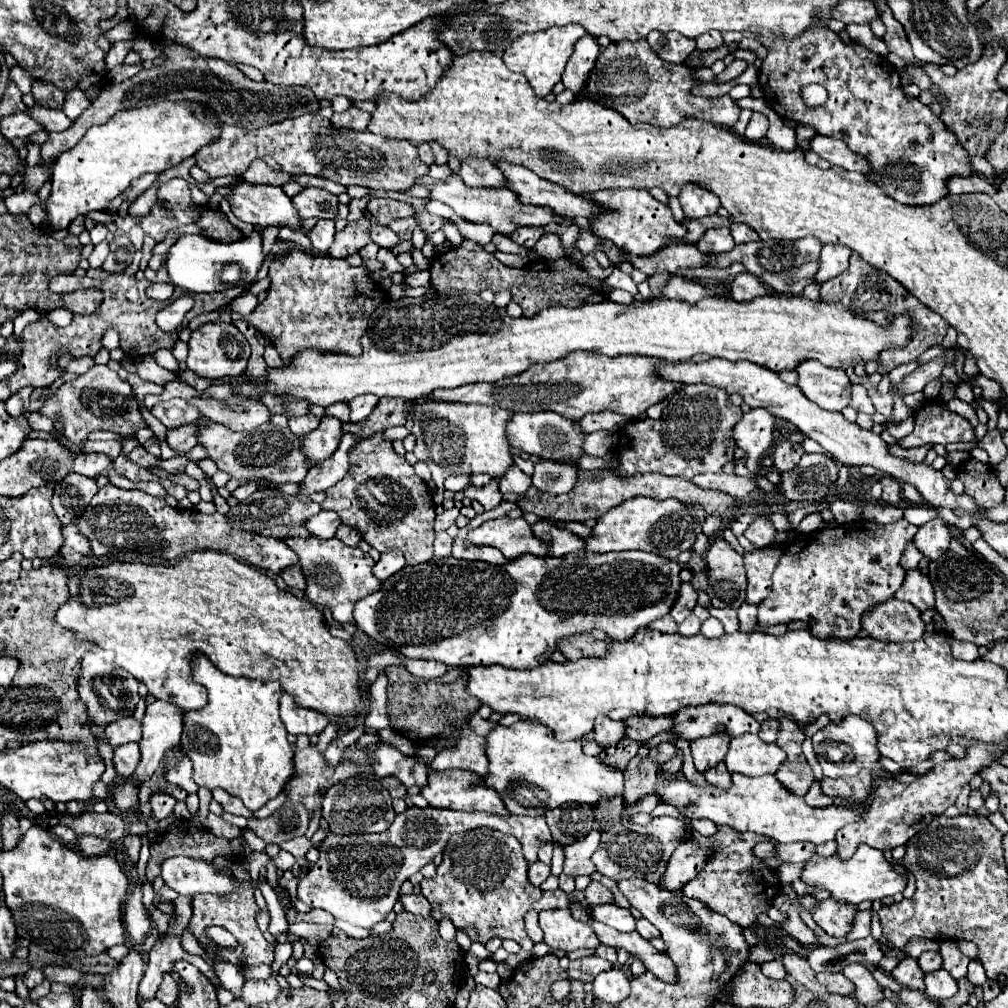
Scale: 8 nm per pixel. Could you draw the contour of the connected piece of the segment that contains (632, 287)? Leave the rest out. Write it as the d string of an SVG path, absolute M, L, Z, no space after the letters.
M614 266L611 275L606 278L606 283L612 288L623 289L632 295L638 294L637 285L634 283L630 275L622 273L619 266Z

